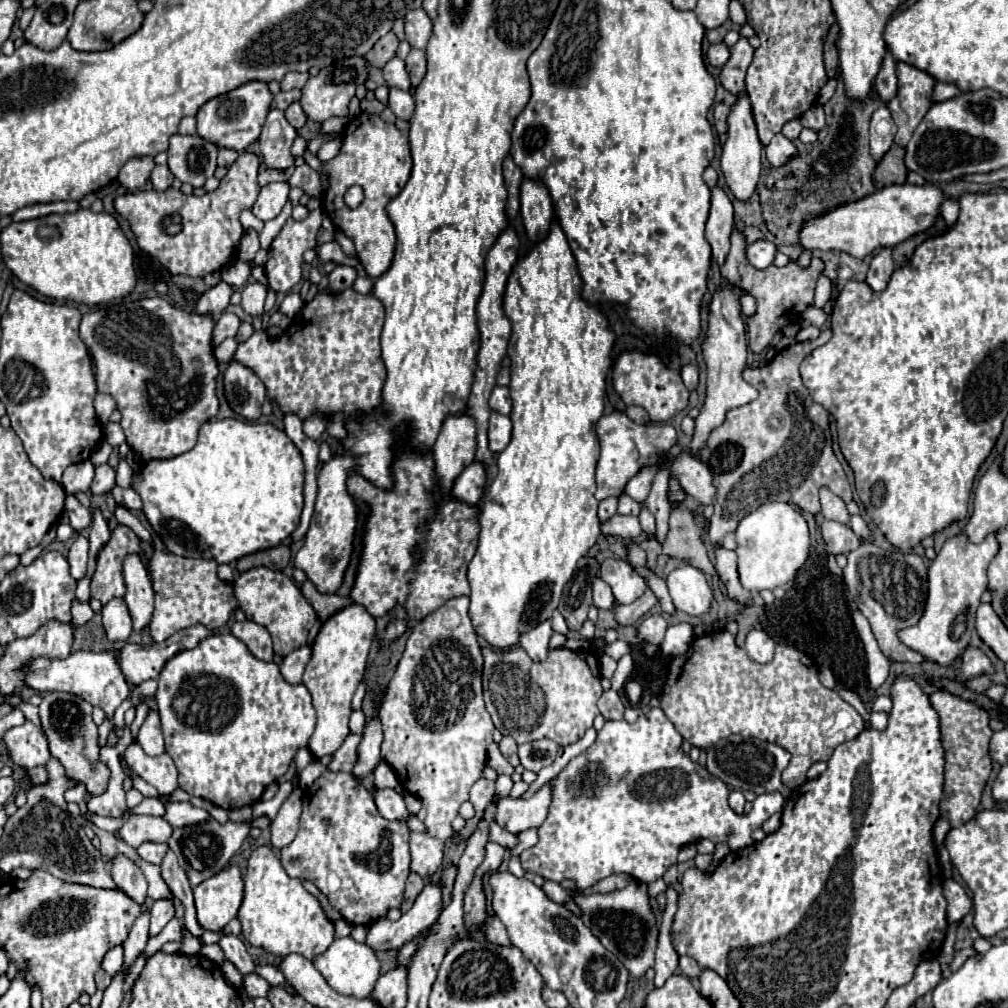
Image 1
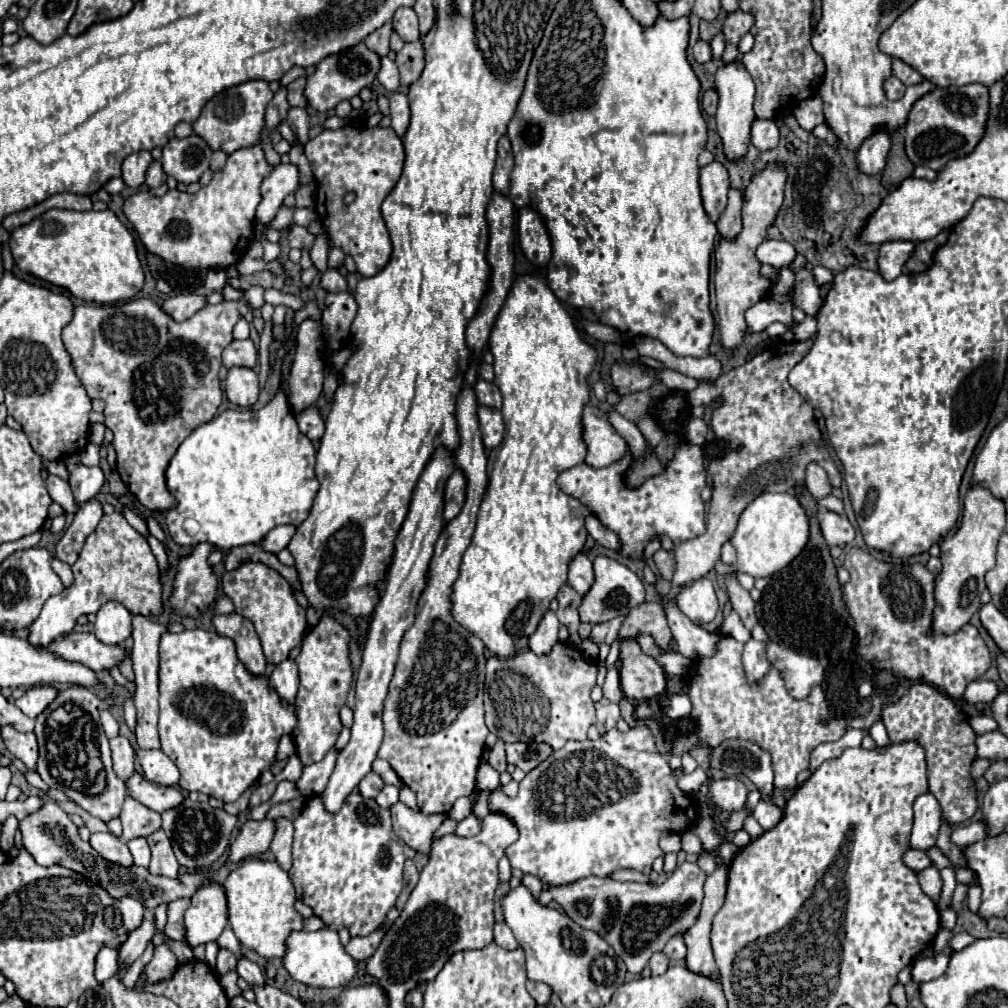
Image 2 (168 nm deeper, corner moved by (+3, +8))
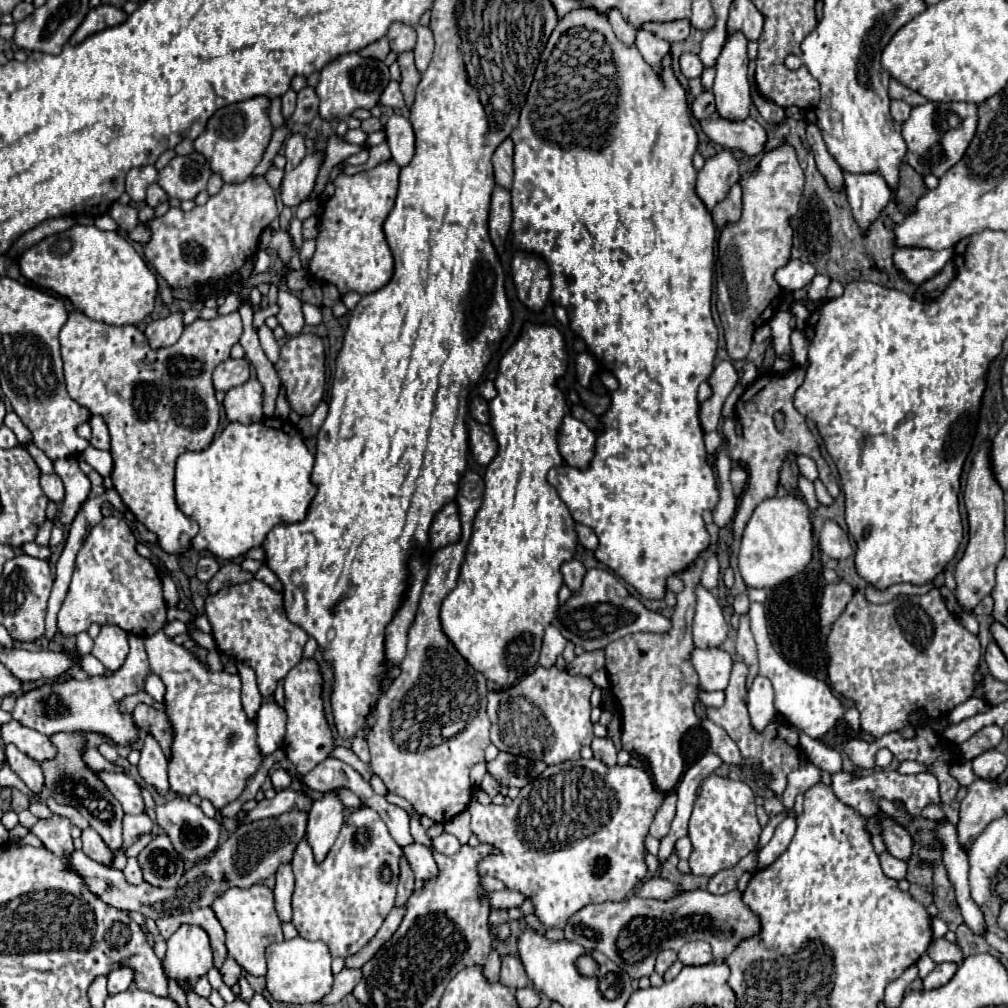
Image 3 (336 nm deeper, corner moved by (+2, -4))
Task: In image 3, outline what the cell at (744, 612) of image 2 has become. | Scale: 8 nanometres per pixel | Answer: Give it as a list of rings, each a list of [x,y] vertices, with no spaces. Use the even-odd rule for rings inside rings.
[[[741,614],[739,616],[739,630],[737,630],[737,654],[743,658],[743,662],[749,666],[749,678],[747,678],[747,686],[749,682],[757,676],[757,648],[755,648],[755,640],[751,634],[751,622],[749,622],[749,614]]]

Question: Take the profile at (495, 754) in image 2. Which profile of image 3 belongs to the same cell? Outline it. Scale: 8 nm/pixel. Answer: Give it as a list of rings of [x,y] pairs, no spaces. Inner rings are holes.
[[[485,774],[485,778],[483,778],[483,782],[481,782],[481,788],[493,798],[493,796],[497,796],[499,792],[501,792],[501,784],[491,776],[491,774]]]

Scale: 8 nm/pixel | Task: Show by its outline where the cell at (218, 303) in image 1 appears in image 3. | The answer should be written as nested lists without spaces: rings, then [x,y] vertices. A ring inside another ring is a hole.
[[[173,312],[165,318],[159,318],[159,320],[153,320],[151,324],[147,324],[145,336],[149,338],[151,346],[171,346],[173,342],[179,340],[183,330],[185,330],[183,312]]]

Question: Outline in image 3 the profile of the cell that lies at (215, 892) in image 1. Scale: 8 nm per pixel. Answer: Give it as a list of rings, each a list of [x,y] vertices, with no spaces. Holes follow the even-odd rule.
[[[183,924],[169,940],[163,960],[165,972],[177,982],[195,982],[213,968],[213,948],[209,934],[195,924]]]

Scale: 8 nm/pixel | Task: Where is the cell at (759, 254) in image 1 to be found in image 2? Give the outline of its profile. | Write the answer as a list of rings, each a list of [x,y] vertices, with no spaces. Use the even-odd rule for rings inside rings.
[[[766,240],[758,246],[758,252],[756,252],[758,260],[762,264],[770,264],[774,266],[776,270],[784,270],[788,268],[794,258],[796,258],[796,250],[790,242],[784,242],[784,240]]]

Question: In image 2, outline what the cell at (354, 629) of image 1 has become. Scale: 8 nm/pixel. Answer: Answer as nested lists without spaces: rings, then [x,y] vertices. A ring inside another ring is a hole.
[[[324,616],[304,638],[300,654],[296,658],[298,674],[300,674],[300,688],[296,694],[296,730],[292,732],[292,740],[296,746],[296,756],[300,758],[302,766],[310,766],[320,762],[326,752],[334,746],[342,722],[340,722],[340,708],[346,702],[346,694],[352,684],[352,666],[348,660],[348,632],[330,616]]]

